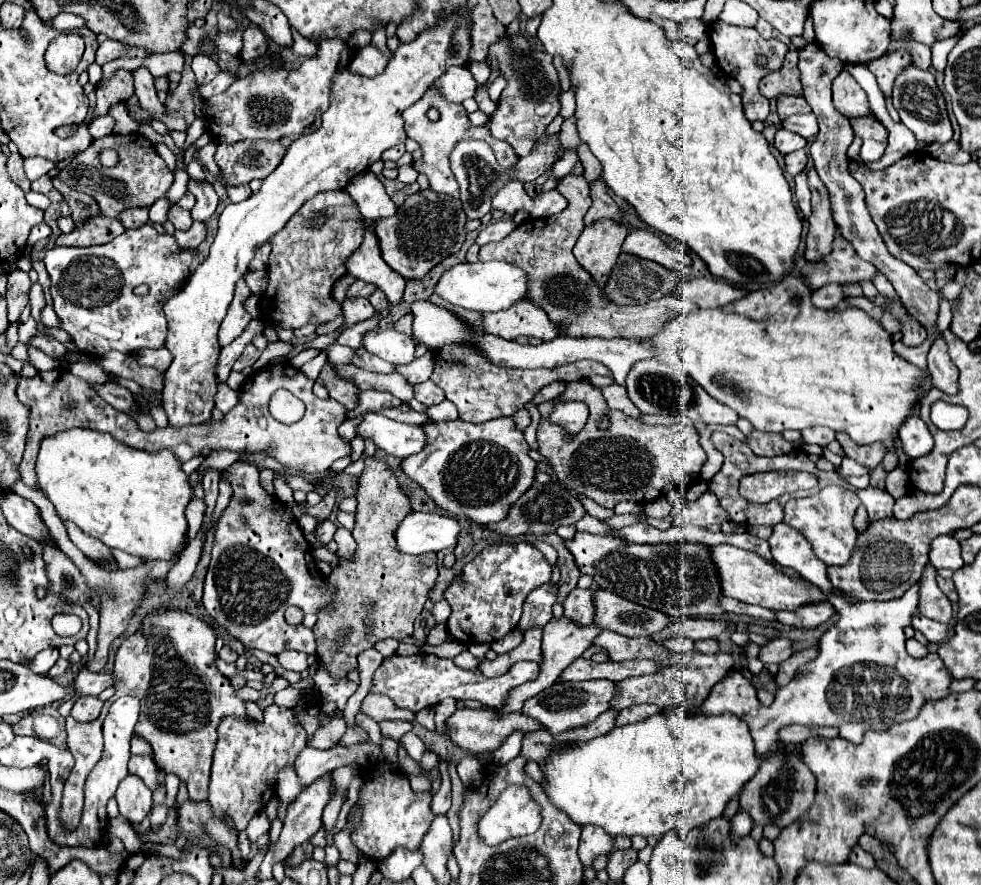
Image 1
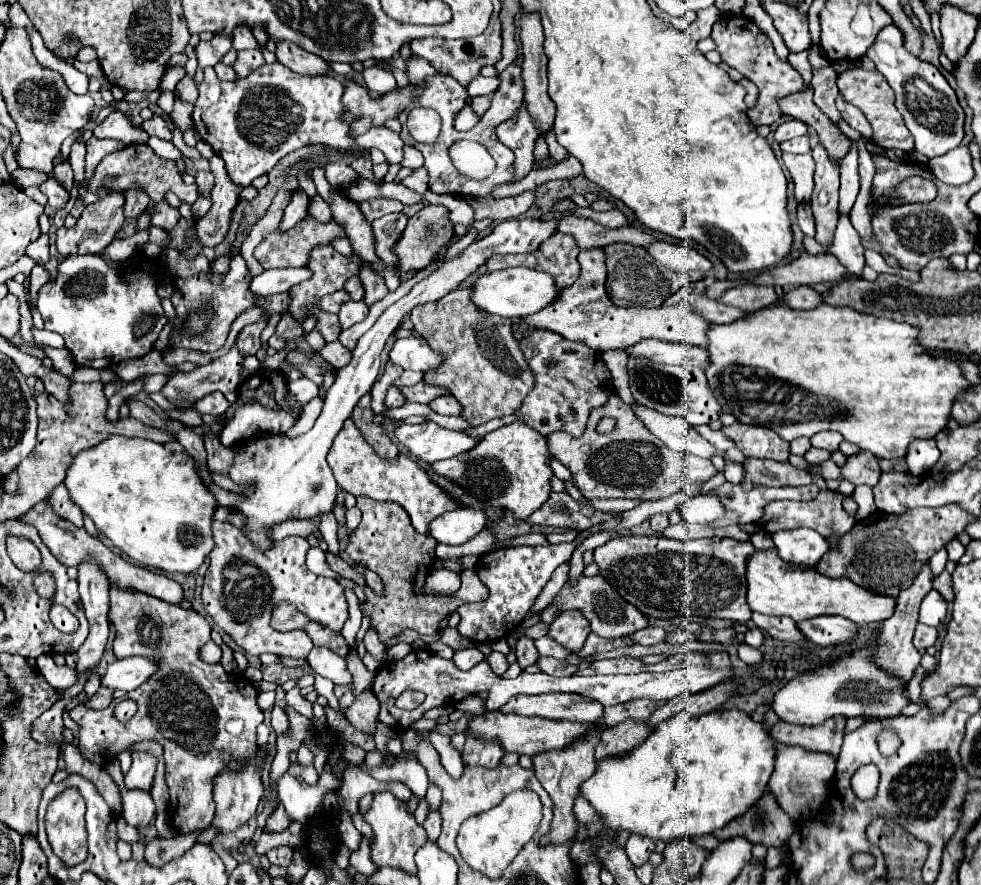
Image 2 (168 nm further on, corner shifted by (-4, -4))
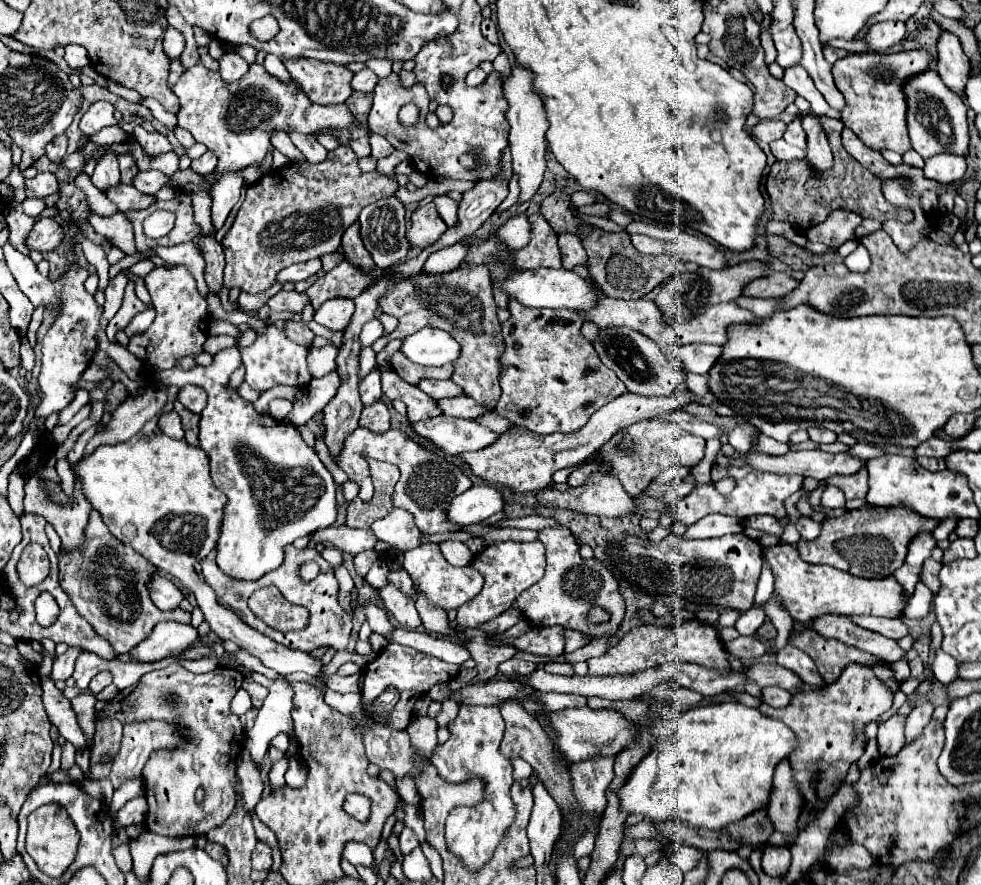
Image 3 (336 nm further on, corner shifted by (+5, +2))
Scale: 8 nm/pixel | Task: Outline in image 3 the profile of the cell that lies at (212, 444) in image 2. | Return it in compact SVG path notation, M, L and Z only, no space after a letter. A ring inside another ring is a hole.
M178 400L174 402L174 410L182 418L182 426L184 426L184 432L186 432L186 442L192 444L192 446L200 446L200 440L198 440L198 422L200 422L200 416L190 412L190 410L186 410Z

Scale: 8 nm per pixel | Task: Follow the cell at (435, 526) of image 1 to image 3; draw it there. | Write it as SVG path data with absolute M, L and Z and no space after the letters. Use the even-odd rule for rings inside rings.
M472 486L470 490L466 490L464 494L456 496L450 502L446 518L456 526L470 526L490 518L500 510L502 510L502 496L496 488Z

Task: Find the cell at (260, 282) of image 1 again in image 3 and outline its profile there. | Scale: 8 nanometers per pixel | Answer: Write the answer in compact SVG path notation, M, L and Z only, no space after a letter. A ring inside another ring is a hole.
M310 260L304 264L292 264L284 270L278 272L278 282L298 282L298 280L306 280L312 274L318 274L318 270L322 268L320 260Z

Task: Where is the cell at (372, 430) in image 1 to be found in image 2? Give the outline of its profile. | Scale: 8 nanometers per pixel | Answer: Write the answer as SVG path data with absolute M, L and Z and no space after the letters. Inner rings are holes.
M435 422L423 424L401 424L397 428L397 440L417 458L433 464L437 460L459 456L479 444L479 438L467 436L465 432L447 430Z

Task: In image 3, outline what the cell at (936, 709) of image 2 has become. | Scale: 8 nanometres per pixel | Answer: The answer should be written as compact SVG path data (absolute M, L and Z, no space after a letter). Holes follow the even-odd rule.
M926 698L922 706L916 706L910 716L908 716L908 722L906 722L906 742L910 738L916 738L922 730L922 726L926 726L926 722L930 722L932 718L932 712L934 712L934 704Z

